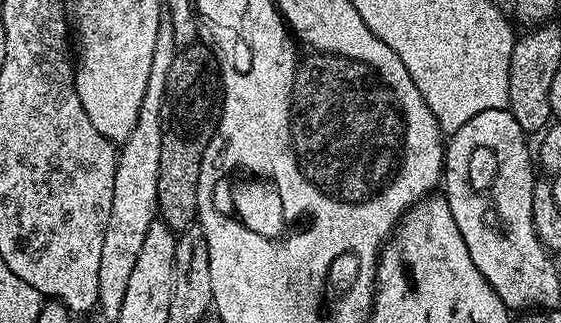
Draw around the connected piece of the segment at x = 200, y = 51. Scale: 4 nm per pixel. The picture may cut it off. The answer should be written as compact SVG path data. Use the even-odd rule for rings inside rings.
M201 44L184 46L171 63L161 108L163 147L159 150L157 212L160 224L172 229L174 234L190 229L197 221L203 151L207 151L207 143L211 143L221 118L221 63L208 44Z

